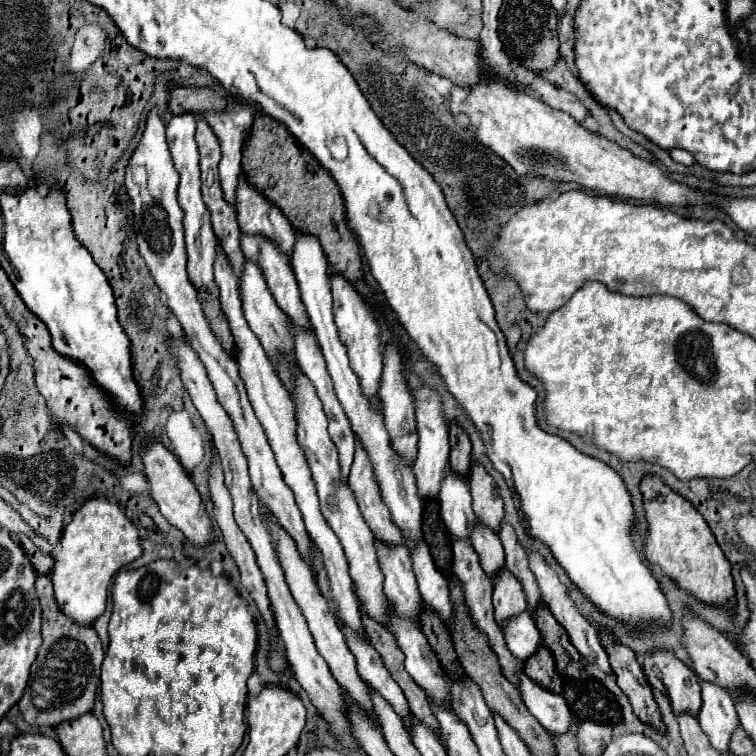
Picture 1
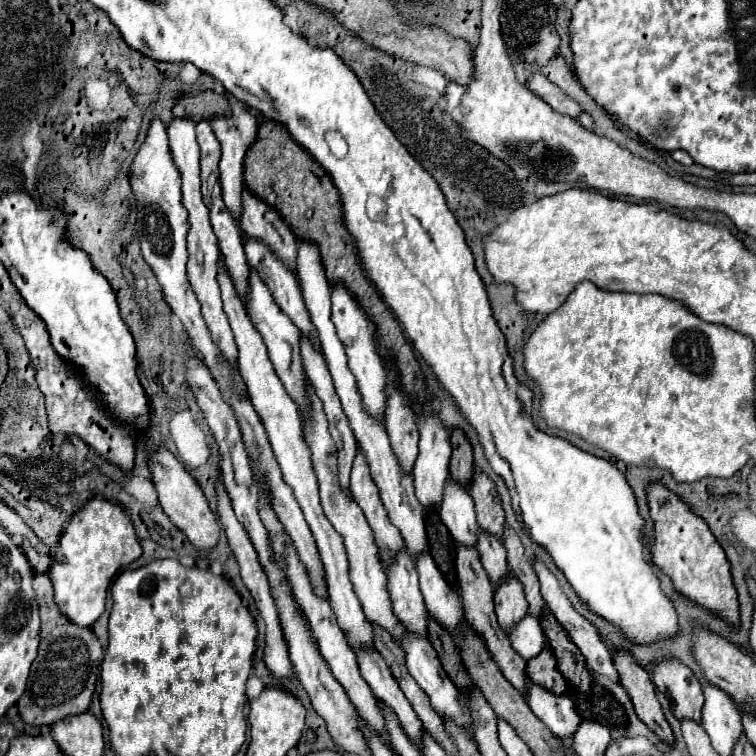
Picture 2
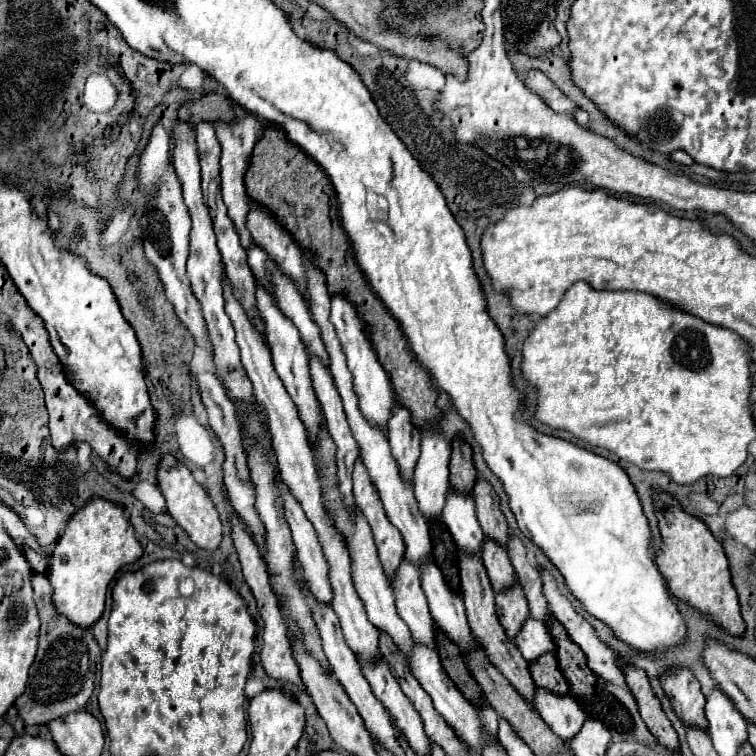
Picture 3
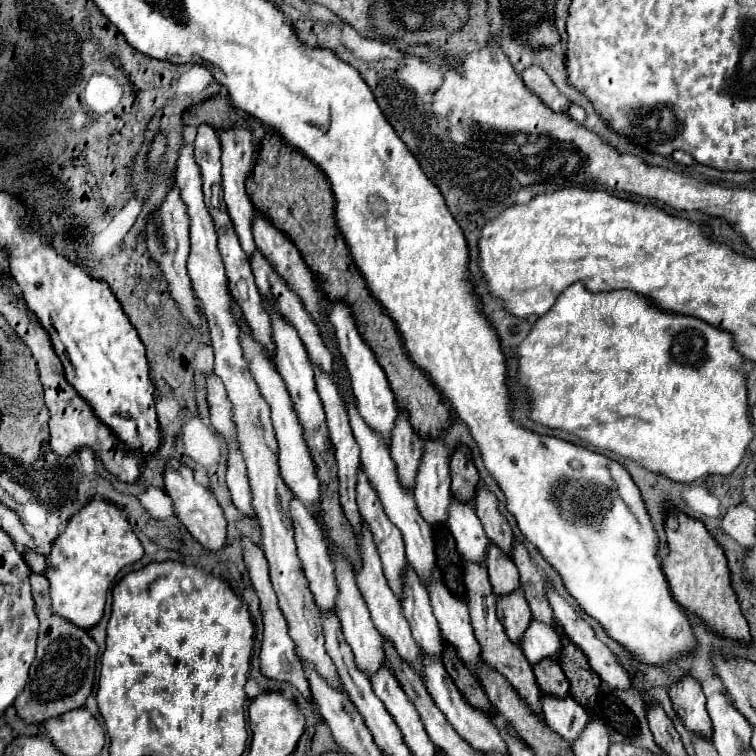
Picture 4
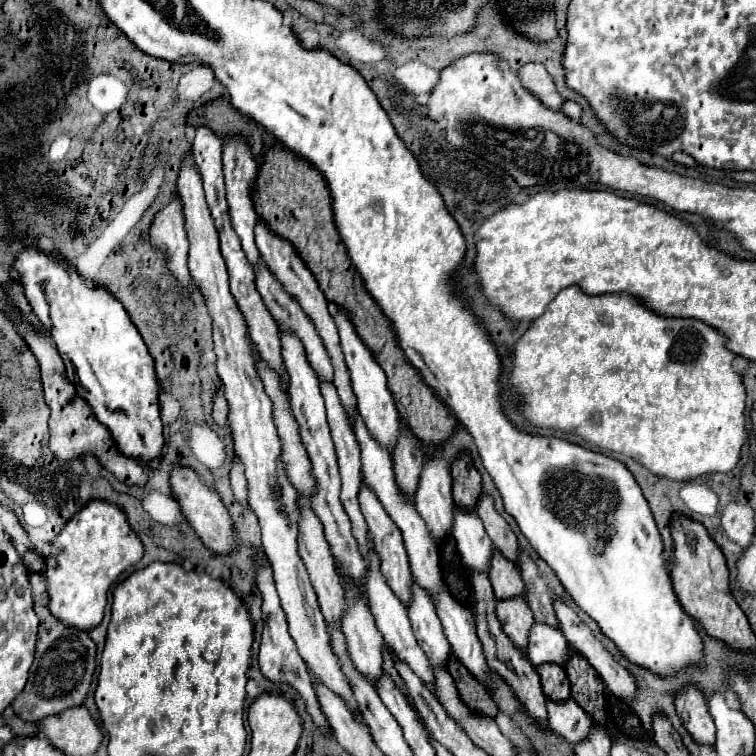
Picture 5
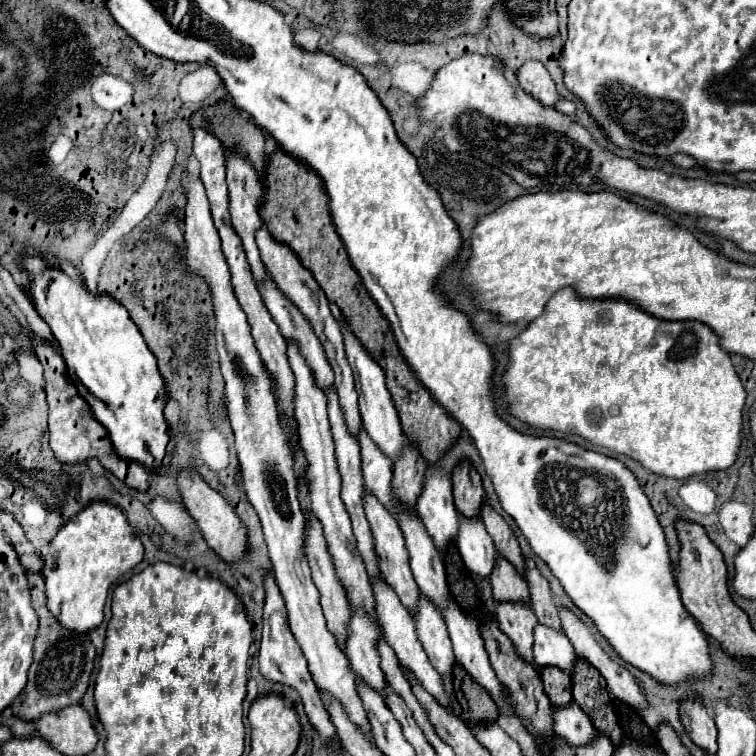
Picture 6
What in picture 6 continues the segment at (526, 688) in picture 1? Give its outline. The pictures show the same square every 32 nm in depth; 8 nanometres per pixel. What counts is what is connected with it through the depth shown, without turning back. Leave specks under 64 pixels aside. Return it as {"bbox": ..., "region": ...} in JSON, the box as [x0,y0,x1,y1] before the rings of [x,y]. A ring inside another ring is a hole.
{"bbox":[552,702,596,746],"region":[[[574,702],[566,704],[564,708],[556,708],[552,704],[552,718],[556,734],[562,736],[570,746],[588,744],[596,734],[590,718]]]}

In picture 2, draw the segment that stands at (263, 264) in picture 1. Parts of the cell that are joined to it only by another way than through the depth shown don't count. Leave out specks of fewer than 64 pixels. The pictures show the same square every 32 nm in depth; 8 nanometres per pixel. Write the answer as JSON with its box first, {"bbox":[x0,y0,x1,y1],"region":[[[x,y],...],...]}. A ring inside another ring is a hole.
{"bbox":[242,236,320,350],"region":[[[246,236],[242,246],[246,252],[248,264],[260,270],[260,276],[270,288],[280,310],[300,328],[300,332],[304,332],[304,336],[310,336],[314,340],[316,350],[320,350],[316,328],[312,328],[312,322],[308,320],[308,310],[300,296],[300,286],[298,286],[296,276],[288,268],[284,268],[284,262],[276,260],[270,248],[264,248],[264,244],[260,244],[256,238]]]}

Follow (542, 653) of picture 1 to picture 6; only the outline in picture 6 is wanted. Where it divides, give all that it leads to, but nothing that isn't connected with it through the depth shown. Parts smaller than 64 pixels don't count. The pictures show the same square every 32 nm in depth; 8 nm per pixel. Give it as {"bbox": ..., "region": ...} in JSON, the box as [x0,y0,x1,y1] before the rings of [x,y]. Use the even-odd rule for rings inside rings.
{"bbox":[540,666,572,706],"region":[[[542,666],[540,668],[540,678],[544,684],[544,692],[550,698],[554,706],[564,706],[572,702],[572,682],[570,674],[564,672],[562,668],[556,666]]]}

